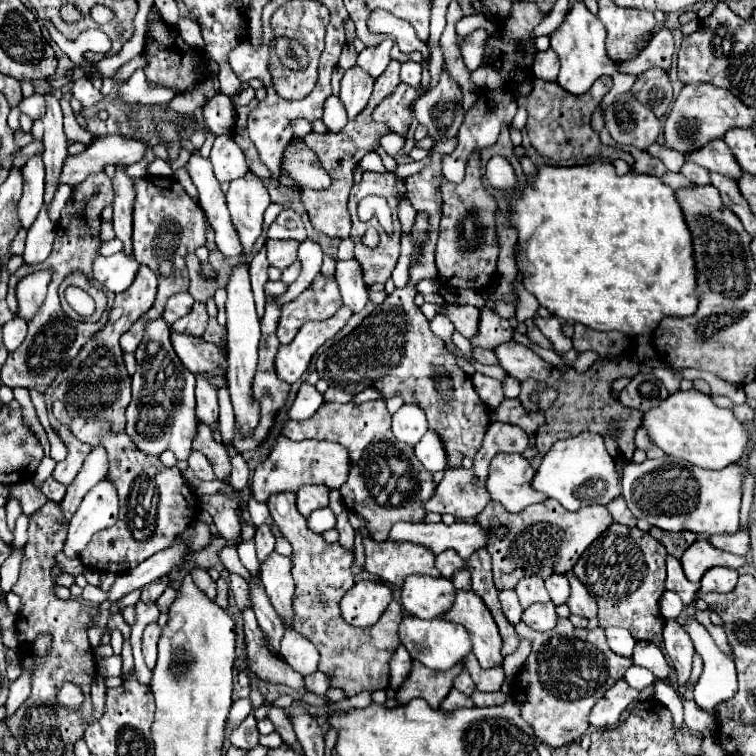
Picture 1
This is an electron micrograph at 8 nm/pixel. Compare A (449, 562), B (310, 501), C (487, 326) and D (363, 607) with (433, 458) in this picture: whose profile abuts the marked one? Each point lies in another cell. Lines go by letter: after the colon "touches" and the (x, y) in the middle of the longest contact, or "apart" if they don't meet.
A: apart
B: apart
C: apart
D: apart

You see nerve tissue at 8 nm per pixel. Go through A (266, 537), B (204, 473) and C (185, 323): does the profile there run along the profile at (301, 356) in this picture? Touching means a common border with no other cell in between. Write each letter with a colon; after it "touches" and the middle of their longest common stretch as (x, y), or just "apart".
A: apart
B: apart
C: apart

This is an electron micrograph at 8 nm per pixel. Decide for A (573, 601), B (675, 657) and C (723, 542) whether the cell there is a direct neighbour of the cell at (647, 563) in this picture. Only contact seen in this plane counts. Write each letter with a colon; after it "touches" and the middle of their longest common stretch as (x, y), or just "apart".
A: touches (588, 592)
B: touches (662, 633)
C: apart

